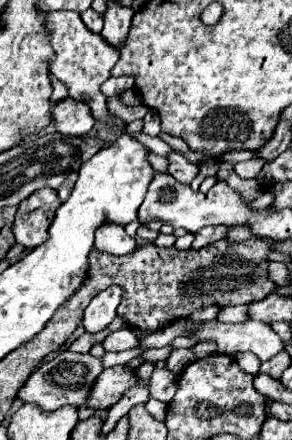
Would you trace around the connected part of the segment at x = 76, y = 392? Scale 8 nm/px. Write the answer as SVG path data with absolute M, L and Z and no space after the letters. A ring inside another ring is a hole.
M71 350L61 352L59 356L55 356L53 360L41 364L25 382L25 386L19 390L17 398L23 402L33 402L37 406L41 406L43 410L51 412L57 410L65 404L71 406L83 406L87 402L87 396L91 392L91 384L95 384L99 372L103 372L103 362L101 358L95 358L91 354L75 354Z

